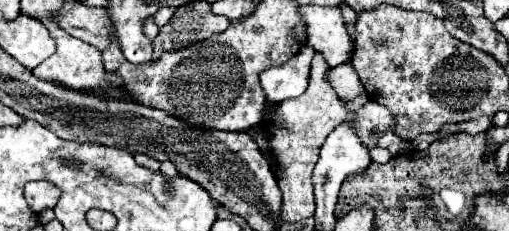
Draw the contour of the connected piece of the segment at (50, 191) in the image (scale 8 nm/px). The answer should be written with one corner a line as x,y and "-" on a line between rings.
30,181
24,187
24,197
34,213
40,213
44,209
54,209
60,189
56,189
52,183
46,181

